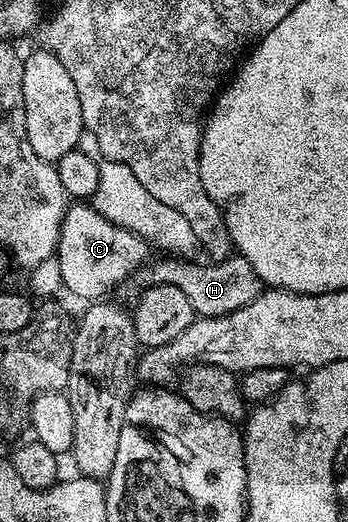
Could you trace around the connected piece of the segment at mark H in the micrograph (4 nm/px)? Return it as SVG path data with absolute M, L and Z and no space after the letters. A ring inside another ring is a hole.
M230 256L221 262L210 261L209 266L200 266L193 260L166 258L157 262L149 270L148 281L155 286L174 286L191 300L191 308L197 318L222 318L255 300L261 295L263 283L261 277L240 256Z

